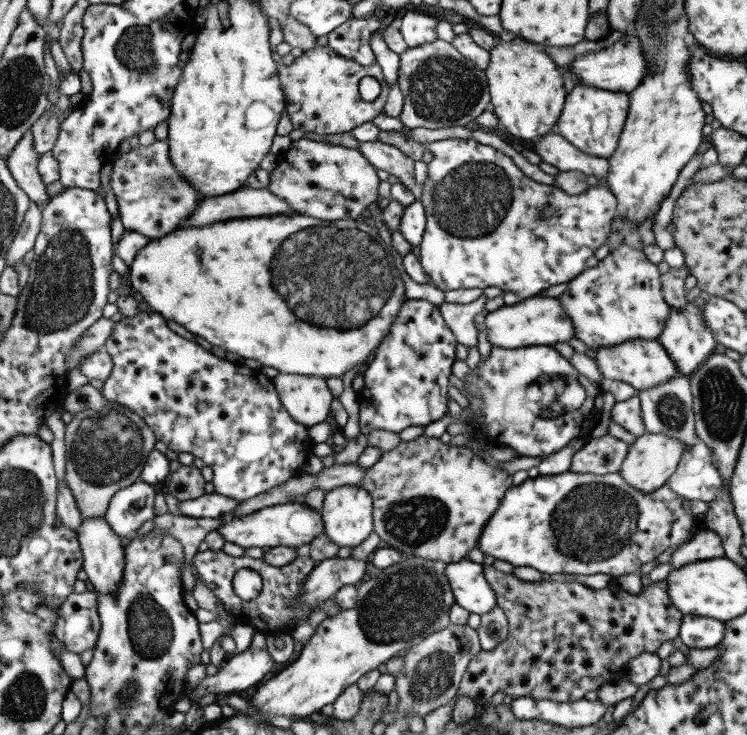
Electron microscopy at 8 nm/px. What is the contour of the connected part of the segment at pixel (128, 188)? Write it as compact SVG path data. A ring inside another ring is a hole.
M155 139L147 146L138 143L114 159L109 174L109 187L115 196L118 218L123 228L151 239L173 232L203 200L203 194L195 192L189 181L183 179L173 167L165 139Z

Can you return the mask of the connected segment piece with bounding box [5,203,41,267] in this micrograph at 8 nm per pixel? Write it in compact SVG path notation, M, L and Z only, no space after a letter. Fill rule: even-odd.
M34 203L27 206L23 220L5 253L5 266L13 267L13 264L21 262L21 258L33 248L34 240L39 233L41 213L39 206Z

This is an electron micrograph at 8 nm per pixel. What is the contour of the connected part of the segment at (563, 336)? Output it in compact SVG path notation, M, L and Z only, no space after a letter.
M534 295L512 305L503 305L487 312L480 326L486 331L487 342L493 348L521 348L526 346L553 346L573 337L573 326L559 306L557 297Z

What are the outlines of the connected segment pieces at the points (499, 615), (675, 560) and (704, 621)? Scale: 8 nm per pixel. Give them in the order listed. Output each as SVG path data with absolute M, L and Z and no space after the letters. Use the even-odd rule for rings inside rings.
M493 606L487 614L481 614L476 628L480 650L493 650L506 637L507 631L508 622L501 608Z
M708 529L695 532L684 544L677 547L671 557L671 569L681 568L689 562L707 560L715 557L723 557L724 550L719 536Z
M693 614L682 615L678 636L689 649L716 646L724 633L724 622L719 619Z

